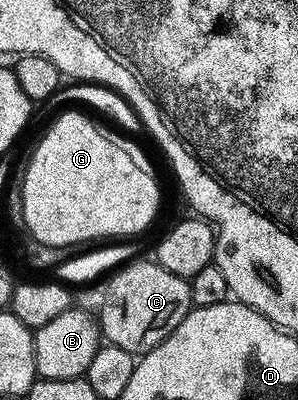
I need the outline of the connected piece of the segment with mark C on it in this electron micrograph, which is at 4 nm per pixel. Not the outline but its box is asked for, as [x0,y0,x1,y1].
[99,260,194,356]

